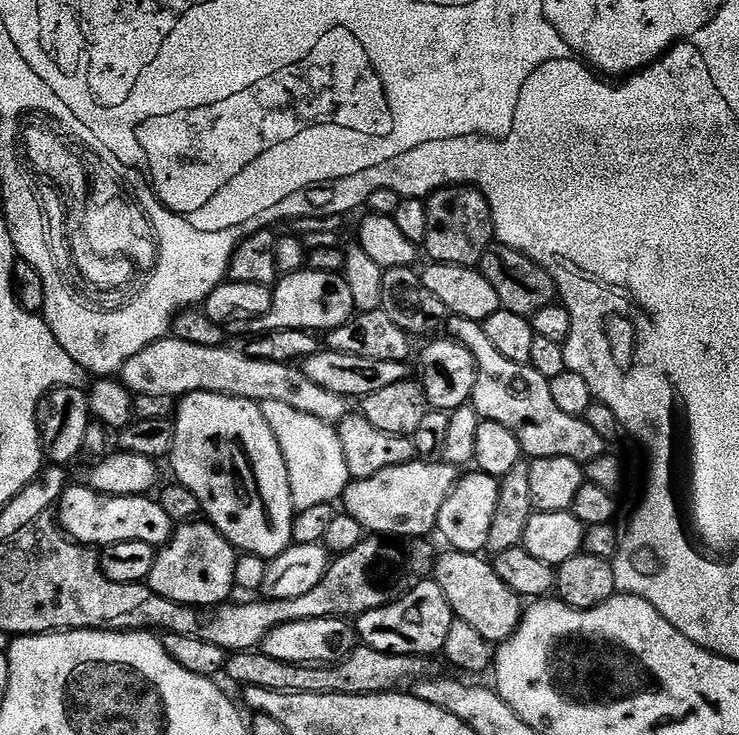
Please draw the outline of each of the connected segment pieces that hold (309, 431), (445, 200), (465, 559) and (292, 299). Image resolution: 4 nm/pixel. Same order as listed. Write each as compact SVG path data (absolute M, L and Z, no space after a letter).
M263 401L262 414L278 438L278 446L284 455L286 470L292 477L292 507L296 512L310 510L310 506L322 506L339 501L350 483L346 470L346 454L342 454L340 433L331 424L314 418L314 414L302 414L286 402Z
M449 186L439 188L426 200L426 238L423 251L428 251L428 260L433 264L449 264L450 266L466 266L475 268L480 263L482 254L494 243L496 228L492 224L492 211L486 197L474 186Z
M444 550L437 555L434 579L442 586L442 594L446 594L446 602L450 602L455 619L470 622L482 638L486 638L494 646L505 643L518 630L520 620L526 611L522 597L510 590L502 578L493 570L491 563L483 555L474 552L458 552Z
M289 272L281 275L272 288L271 327L290 330L301 328L304 332L326 334L331 328L337 328L351 320L356 307L350 294L350 286L346 286L343 275L339 272Z

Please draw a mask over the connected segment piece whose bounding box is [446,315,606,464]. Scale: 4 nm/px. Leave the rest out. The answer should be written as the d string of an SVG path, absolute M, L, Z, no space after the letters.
M449 315L446 332L451 339L466 346L470 354L474 354L478 378L470 401L473 408L481 419L499 422L514 432L521 451L527 457L566 457L585 464L605 455L606 441L598 437L583 418L565 414L555 405L549 380L542 374L529 364L510 362L510 358L501 354L490 343L490 338L486 338L481 321Z

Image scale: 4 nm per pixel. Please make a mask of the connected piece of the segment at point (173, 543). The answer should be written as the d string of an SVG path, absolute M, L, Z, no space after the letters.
M197 518L179 525L167 544L157 551L154 570L146 581L149 588L170 602L193 608L219 606L229 599L236 588L237 550L207 519Z

